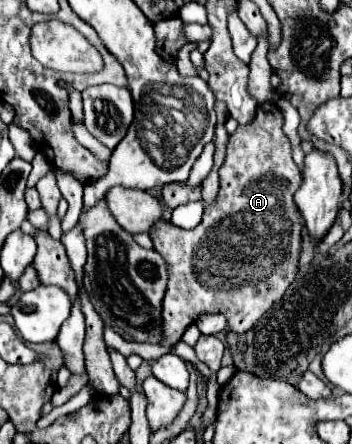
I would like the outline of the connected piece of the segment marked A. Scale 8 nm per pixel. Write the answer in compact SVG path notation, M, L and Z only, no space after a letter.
M265 102L259 106L257 110L257 116L253 122L245 124L245 126L237 126L237 130L229 136L229 144L227 144L227 158L219 170L219 180L221 180L221 188L219 188L219 194L215 198L213 204L205 204L205 210L203 210L203 220L199 226L195 226L193 230L181 230L177 226L157 226L151 230L151 240L153 240L153 248L161 254L161 258L167 262L167 272L169 272L169 282L167 282L167 290L165 290L165 296L163 296L163 342L161 346L173 346L175 342L181 340L183 332L187 330L189 324L193 324L201 314L223 314L227 318L227 324L229 324L229 330L233 332L247 332L279 298L283 298L285 290L291 286L291 282L295 280L295 274L297 274L297 266L299 266L299 254L301 254L301 214L299 214L299 208L295 206L295 192L299 188L299 182L301 182L301 172L297 168L297 164L293 162L291 158L291 146L289 146L289 140L285 138L283 130L283 116L281 116L281 110L273 104L273 102Z

